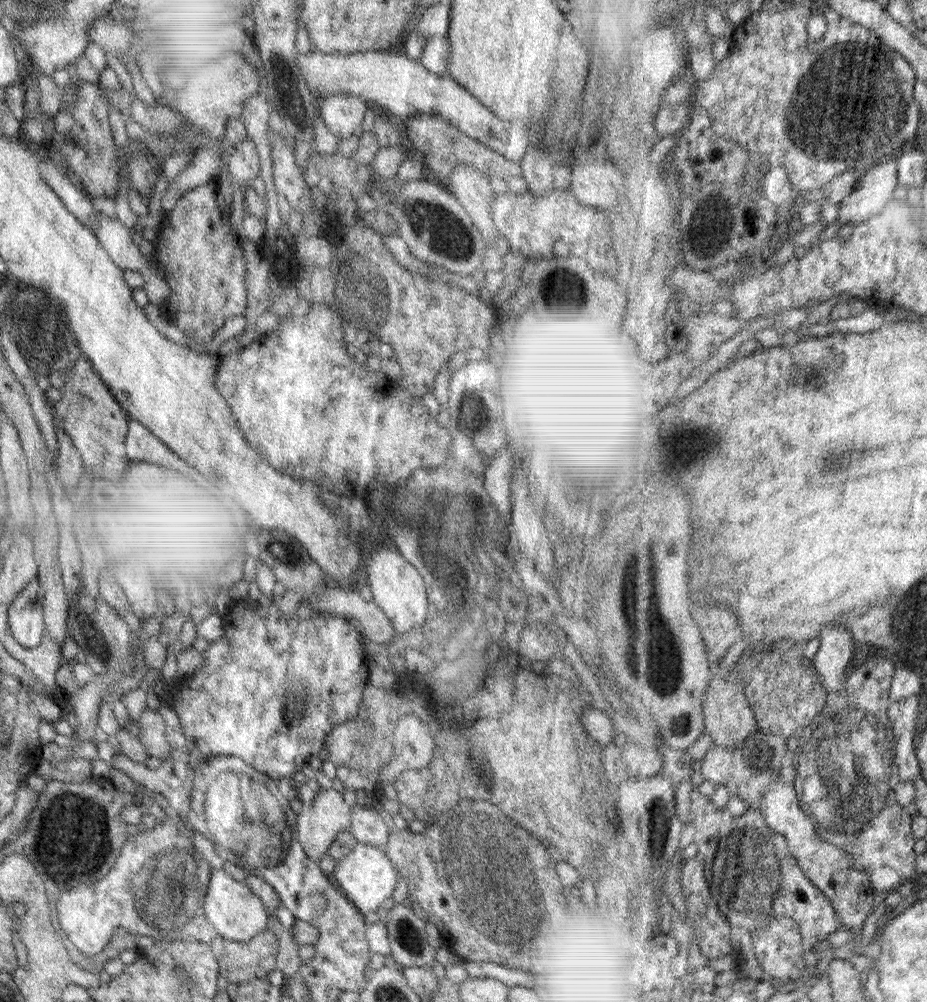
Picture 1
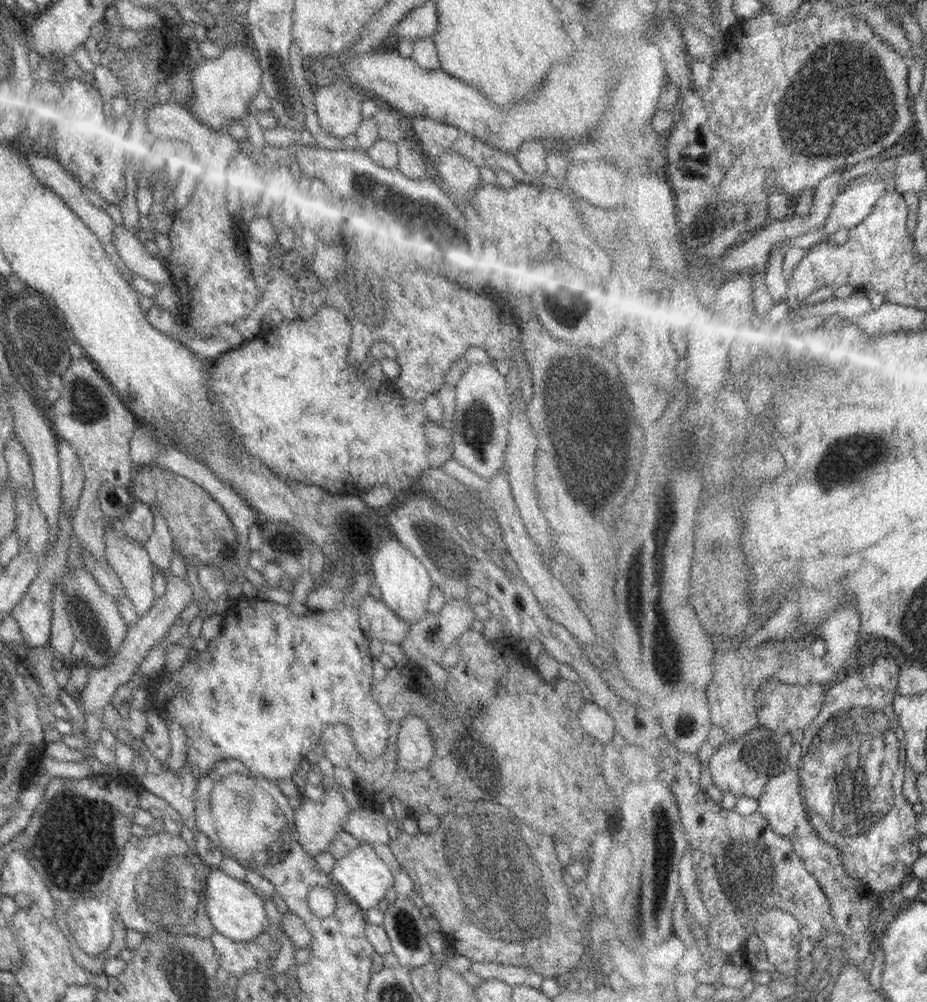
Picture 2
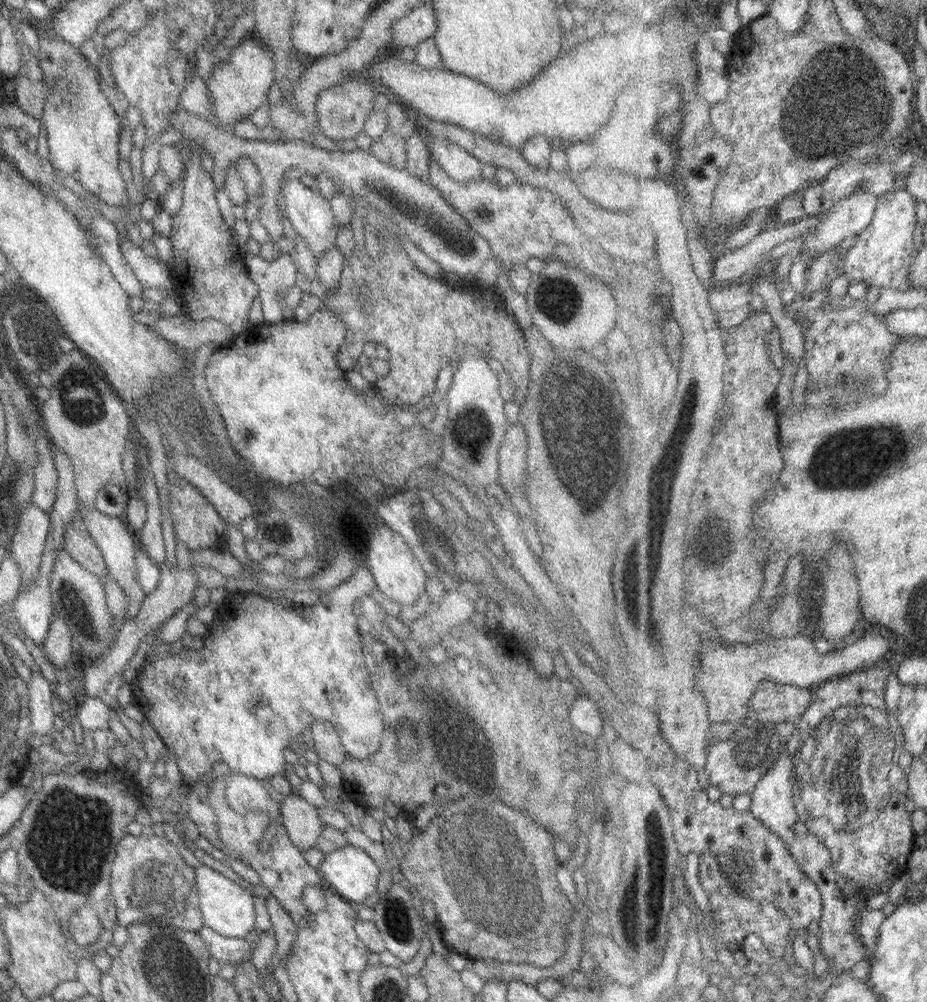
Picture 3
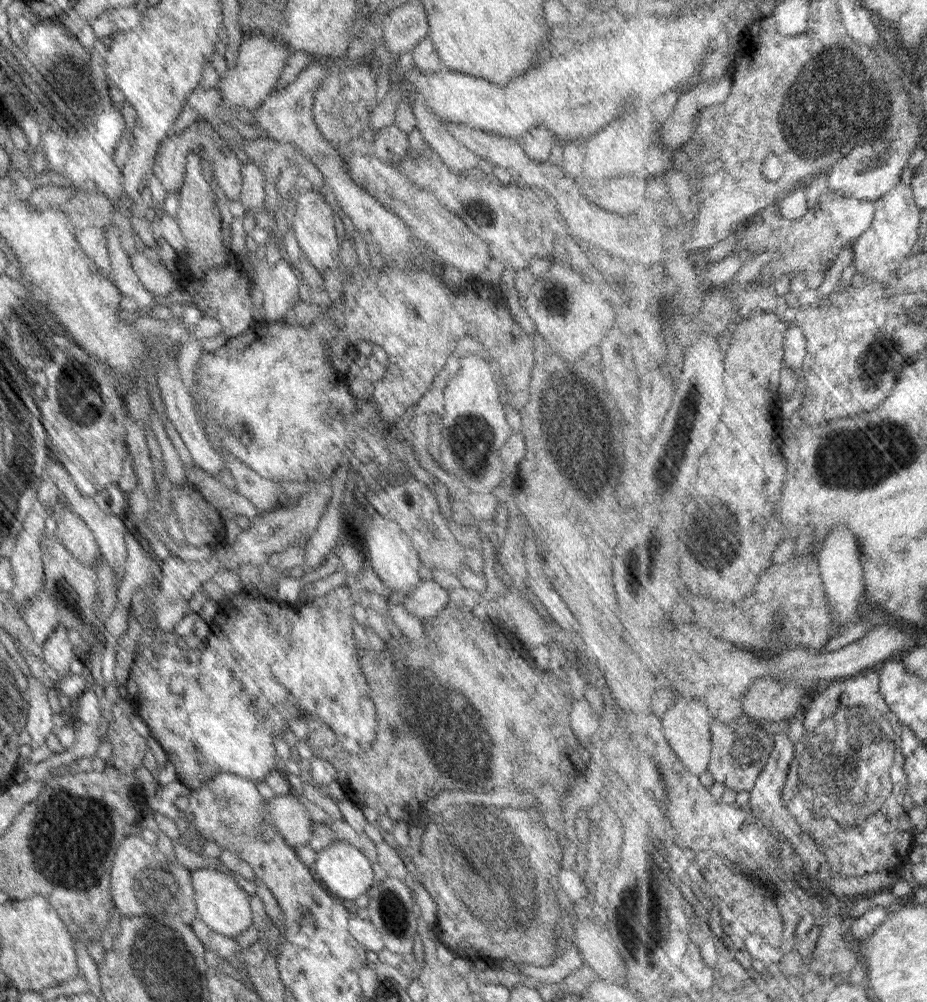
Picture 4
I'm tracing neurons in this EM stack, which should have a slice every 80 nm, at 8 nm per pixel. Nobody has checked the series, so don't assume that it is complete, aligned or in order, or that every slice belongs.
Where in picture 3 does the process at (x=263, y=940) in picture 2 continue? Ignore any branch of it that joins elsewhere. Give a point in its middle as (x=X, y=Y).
(x=226, y=951)

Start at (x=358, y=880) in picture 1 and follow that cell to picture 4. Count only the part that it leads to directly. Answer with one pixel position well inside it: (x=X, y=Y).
(x=343, y=869)

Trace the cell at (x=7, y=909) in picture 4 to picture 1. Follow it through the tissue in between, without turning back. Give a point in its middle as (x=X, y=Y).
(x=41, y=981)

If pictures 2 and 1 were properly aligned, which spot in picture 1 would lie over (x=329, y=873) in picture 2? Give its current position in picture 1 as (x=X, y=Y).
(x=324, y=872)

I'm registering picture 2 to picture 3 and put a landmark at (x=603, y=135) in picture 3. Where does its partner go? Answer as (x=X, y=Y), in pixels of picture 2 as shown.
(x=598, y=134)

